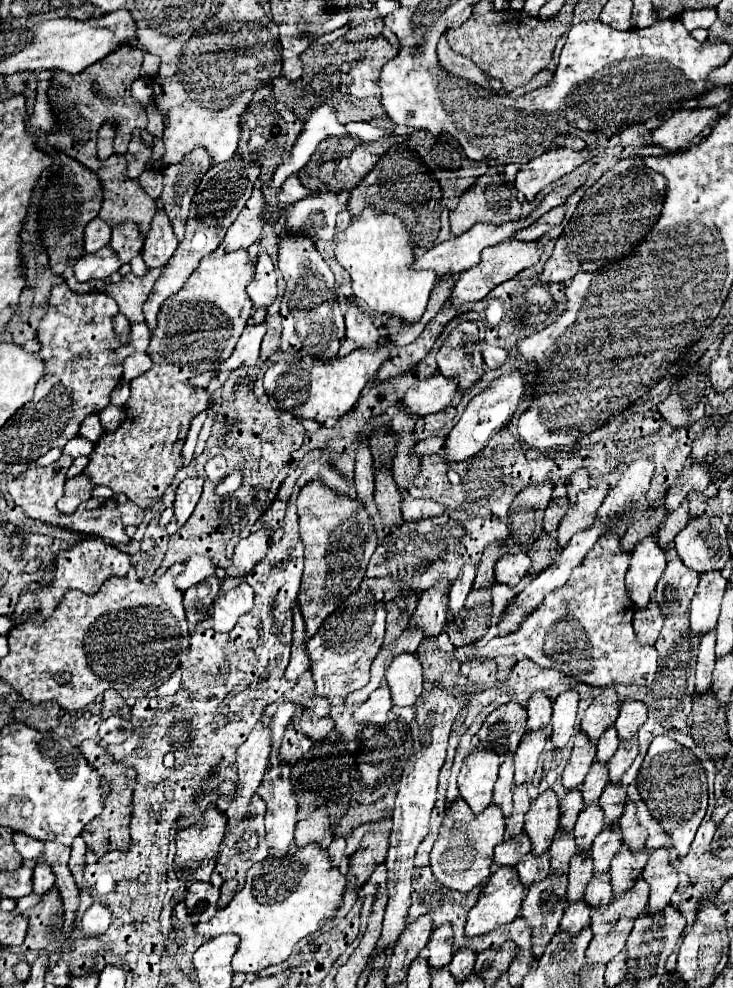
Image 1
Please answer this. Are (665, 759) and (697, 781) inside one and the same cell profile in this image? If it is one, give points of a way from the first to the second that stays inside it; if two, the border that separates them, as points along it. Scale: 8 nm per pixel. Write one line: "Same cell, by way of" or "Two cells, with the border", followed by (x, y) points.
Same cell, by way of (690, 774)

